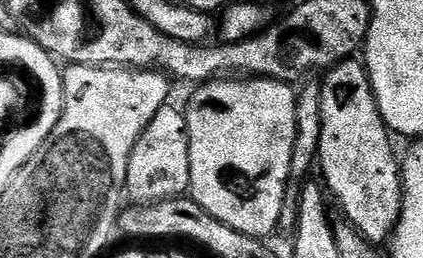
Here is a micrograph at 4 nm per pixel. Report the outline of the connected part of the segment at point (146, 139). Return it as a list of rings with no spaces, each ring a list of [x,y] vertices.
[[[165,105],[154,113],[150,125],[138,137],[130,153],[126,195],[140,205],[161,203],[167,199],[179,199],[190,191],[190,137],[188,117],[183,110]]]

